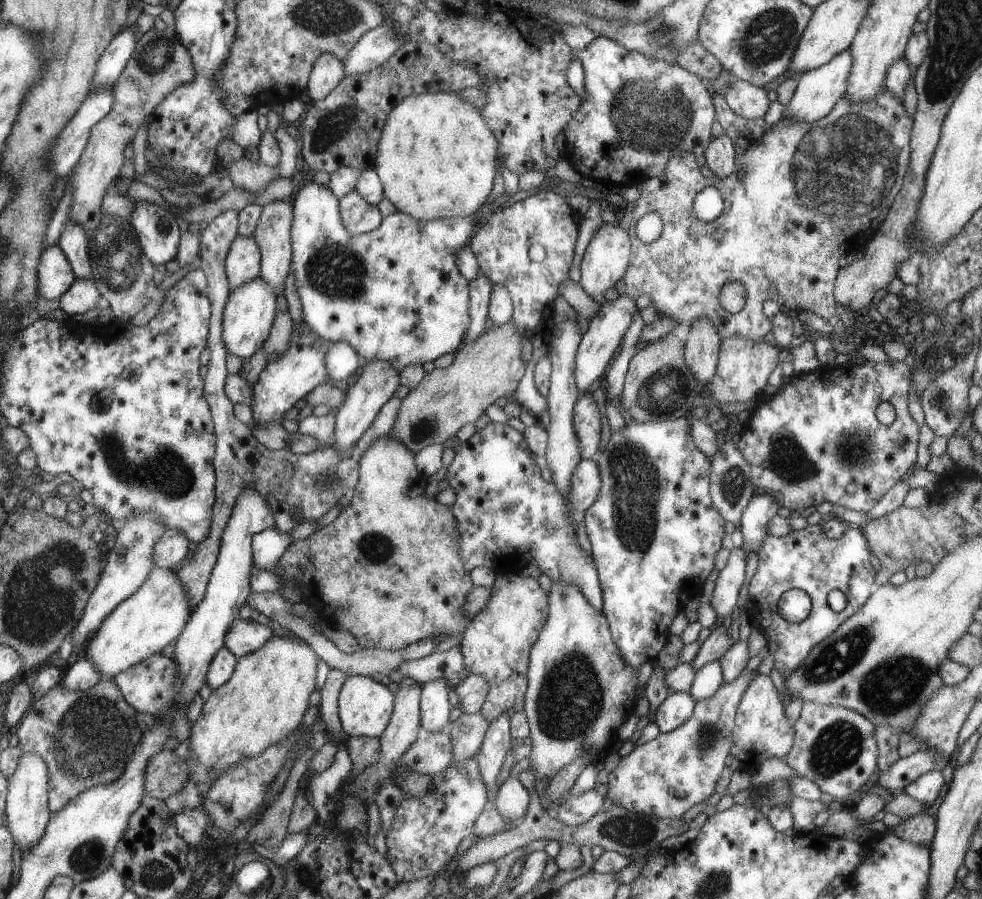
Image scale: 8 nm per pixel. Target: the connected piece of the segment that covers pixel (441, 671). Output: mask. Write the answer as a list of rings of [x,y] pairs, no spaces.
[[[459,647],[443,652],[435,652],[414,661],[403,661],[391,671],[392,682],[399,678],[411,677],[419,684],[431,679],[446,679],[450,674],[463,669]]]

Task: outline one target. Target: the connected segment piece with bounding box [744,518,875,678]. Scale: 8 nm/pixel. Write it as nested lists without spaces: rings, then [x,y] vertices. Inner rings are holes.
[[[815,518],[805,528],[789,531],[784,537],[763,537],[756,550],[757,564],[749,582],[744,611],[751,620],[751,626],[756,627],[766,639],[765,647],[773,655],[773,668],[784,678],[798,669],[819,641],[833,633],[846,618],[857,613],[870,598],[875,570],[869,564],[867,543],[854,524],[845,524],[839,538],[827,538],[821,522]],[[789,589],[802,590],[810,598],[809,614],[794,624],[783,620],[777,608],[779,597]],[[830,590],[840,590],[845,595],[843,610],[834,612],[829,609],[825,597]]]

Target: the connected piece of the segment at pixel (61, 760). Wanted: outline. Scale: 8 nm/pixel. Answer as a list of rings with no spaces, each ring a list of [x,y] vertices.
[[[101,679],[99,684],[86,691],[73,692],[61,684],[52,688],[45,696],[34,701],[30,711],[23,717],[14,732],[18,735],[19,745],[25,753],[37,753],[46,760],[50,770],[50,809],[52,812],[63,810],[84,790],[114,781],[124,774],[129,757],[142,731],[135,723],[135,709],[127,702],[125,695],[113,679]]]

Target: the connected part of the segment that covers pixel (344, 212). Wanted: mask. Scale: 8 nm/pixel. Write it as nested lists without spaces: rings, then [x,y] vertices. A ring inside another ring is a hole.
[[[353,188],[338,201],[338,213],[342,217],[343,226],[351,235],[368,233],[375,230],[382,221],[377,205],[363,200]]]

